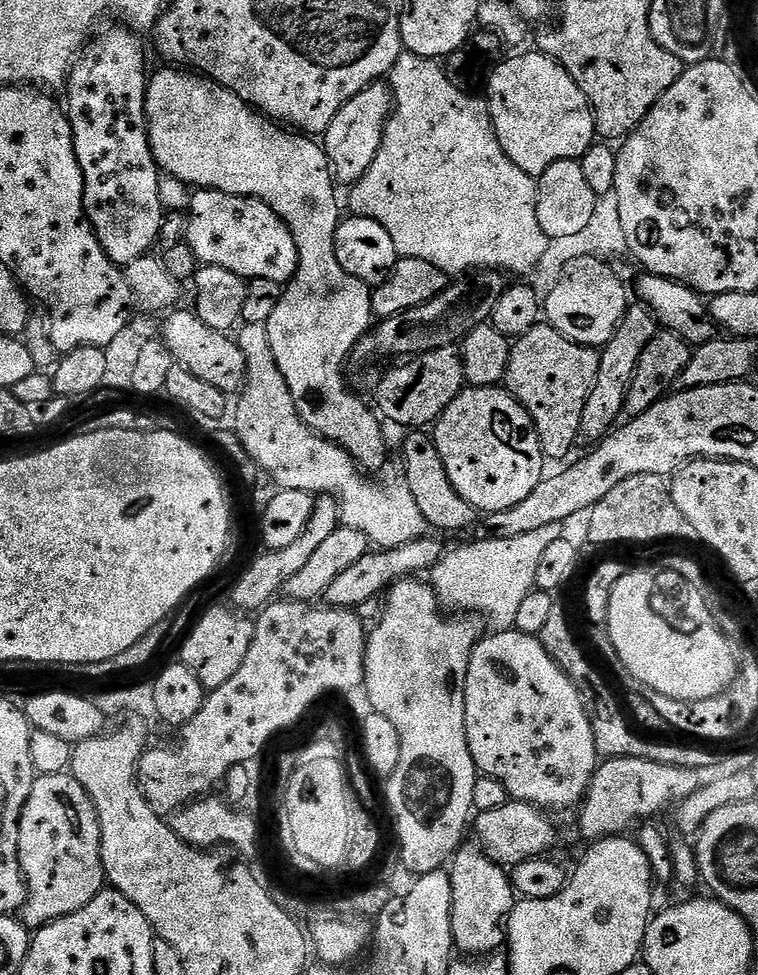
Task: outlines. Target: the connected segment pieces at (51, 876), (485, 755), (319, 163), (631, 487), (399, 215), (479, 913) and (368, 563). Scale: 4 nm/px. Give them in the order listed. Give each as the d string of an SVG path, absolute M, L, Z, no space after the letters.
M59 772L49 776L37 775L34 786L30 790L30 798L26 798L26 806L22 810L20 833L18 834L18 850L20 851L20 868L24 872L24 879L28 885L28 899L24 901L22 923L29 930L39 930L45 924L52 924L58 918L69 916L78 910L82 910L82 906L89 904L106 887L106 877L102 866L102 858L100 857L100 823L96 817L96 808L92 805L88 792L77 782L76 777L68 772Z
M515 630L493 631L491 634L485 635L472 651L470 666L466 670L464 705L466 706L466 742L470 746L470 754L476 763L477 773L490 778L498 778L502 782L502 786L506 786L509 797L513 801L533 806L545 806L544 804L573 804L576 806L587 796L598 767L594 730L590 726L590 718L588 711L584 709L584 699L581 698L580 691L574 686L570 677L560 669L558 662L554 662L554 658L550 658L550 654L546 654L539 638Z
M164 67L168 68L151 73L144 103L148 115L148 137L156 165L161 173L196 190L212 188L216 192L235 196L255 196L266 202L270 210L278 214L278 218L288 223L290 234L294 234L294 242L298 246L298 270L281 291L278 307L274 309L274 314L270 314L266 325L266 339L272 360L275 367L280 369L304 425L348 451L365 473L376 472L380 467L381 471L390 460L390 456L384 453L388 448L384 441L385 425L381 417L371 407L368 409L344 381L344 363L348 356L350 360L357 342L374 324L372 288L354 278L354 274L346 274L346 270L342 270L342 262L338 262L336 231L342 213L336 201L338 184L328 156L317 141L316 144L312 141L315 139L311 135L297 134L269 120L215 80L192 70Z
M634 474L626 482L618 482L602 502L598 502L587 513L588 540L592 544L652 544L655 540L693 540L697 539L694 526L686 522L682 510L674 506L674 498L669 481L654 474Z
M407 50L401 51L398 62L394 62L390 73L390 87L394 107L384 131L384 141L374 162L370 162L370 170L366 170L366 174L358 183L351 185L351 211L357 216L365 216L386 226L386 234L394 238L394 246L401 257L422 258L422 262L430 262L430 266L438 266L438 270L442 270L445 274L468 274L473 270L499 270L505 274L534 271L550 247L548 235L544 233L542 226L538 226L538 210L536 209L538 184L533 177L518 170L518 166L514 166L510 158L506 158L492 125L487 99L480 97L479 100L476 96L467 96L464 88L454 86L454 82L450 82L447 71L437 61L427 60Z
M468 842L452 857L448 877L452 887L453 945L464 954L499 953L506 944L506 925L514 903L509 873L495 864L479 843Z
M429 534L397 548L382 548L358 558L354 566L349 566L343 574L338 574L338 578L334 578L334 582L330 582L322 597L323 603L334 608L360 610L363 604L370 603L379 592L380 595L387 593L388 589L398 581L427 573L440 561L440 557L446 551L445 545L440 545L435 538L437 539L435 535Z

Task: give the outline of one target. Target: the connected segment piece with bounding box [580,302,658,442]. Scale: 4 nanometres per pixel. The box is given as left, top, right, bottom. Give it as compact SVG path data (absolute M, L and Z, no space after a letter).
M636 302L625 312L608 343L599 349L598 378L590 390L590 398L586 398L586 406L582 406L581 441L599 442L621 423L626 412L628 391L634 382L634 370L638 370L638 358L642 358L642 350L650 346L657 331L656 315L643 303Z

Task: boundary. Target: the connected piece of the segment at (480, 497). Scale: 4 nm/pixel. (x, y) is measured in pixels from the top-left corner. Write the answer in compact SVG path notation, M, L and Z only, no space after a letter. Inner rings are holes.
M465 387L436 421L434 435L442 466L446 466L454 490L477 513L518 506L522 498L530 498L534 486L546 475L546 457L532 415L503 387Z

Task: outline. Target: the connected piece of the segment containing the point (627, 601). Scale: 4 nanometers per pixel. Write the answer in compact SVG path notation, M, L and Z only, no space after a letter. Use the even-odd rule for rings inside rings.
M631 570L614 586L608 603L608 640L620 664L645 689L662 694L669 701L709 699L724 691L737 675L737 653L730 641L715 628L696 632L696 636L676 636L648 612L648 576L636 576Z

